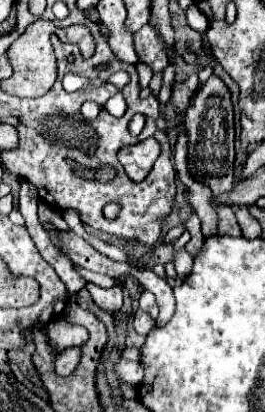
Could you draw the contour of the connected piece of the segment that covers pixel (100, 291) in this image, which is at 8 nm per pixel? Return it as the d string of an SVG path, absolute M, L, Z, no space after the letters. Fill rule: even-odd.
M117 279L117 285L110 289L104 289L91 282L86 284L86 288L92 295L94 302L99 305L101 309L105 309L105 311L109 311L109 313L115 313L115 311L119 311L121 305L123 305L123 285L125 285L125 283L123 283L121 279Z

